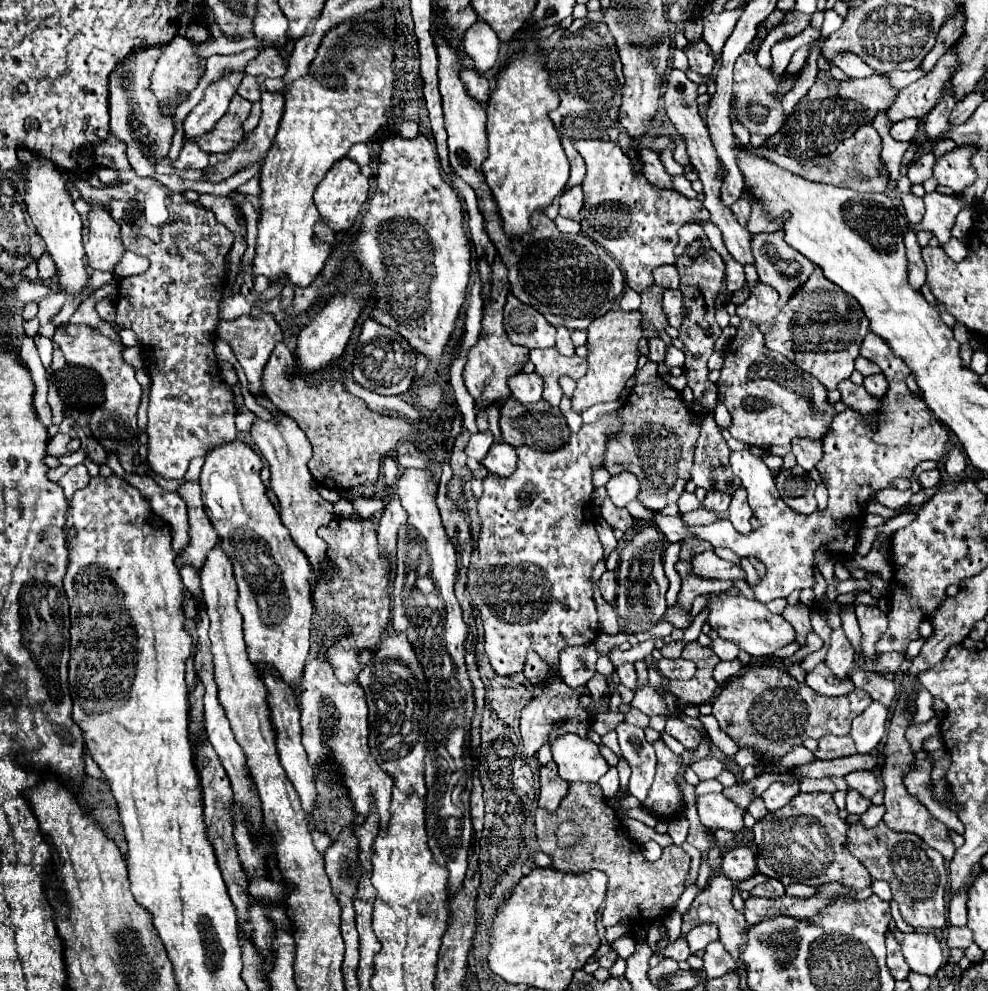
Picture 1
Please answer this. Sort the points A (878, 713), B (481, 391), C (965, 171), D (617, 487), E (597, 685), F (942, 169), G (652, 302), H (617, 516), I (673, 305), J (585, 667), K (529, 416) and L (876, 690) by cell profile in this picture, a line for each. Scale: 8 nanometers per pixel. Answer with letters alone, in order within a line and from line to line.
A
B
C F
D
E
G
H
I
J
K
L

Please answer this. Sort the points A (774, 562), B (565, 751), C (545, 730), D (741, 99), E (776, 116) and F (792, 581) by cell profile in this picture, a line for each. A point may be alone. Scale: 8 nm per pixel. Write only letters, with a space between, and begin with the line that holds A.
A F
B
C
D E

